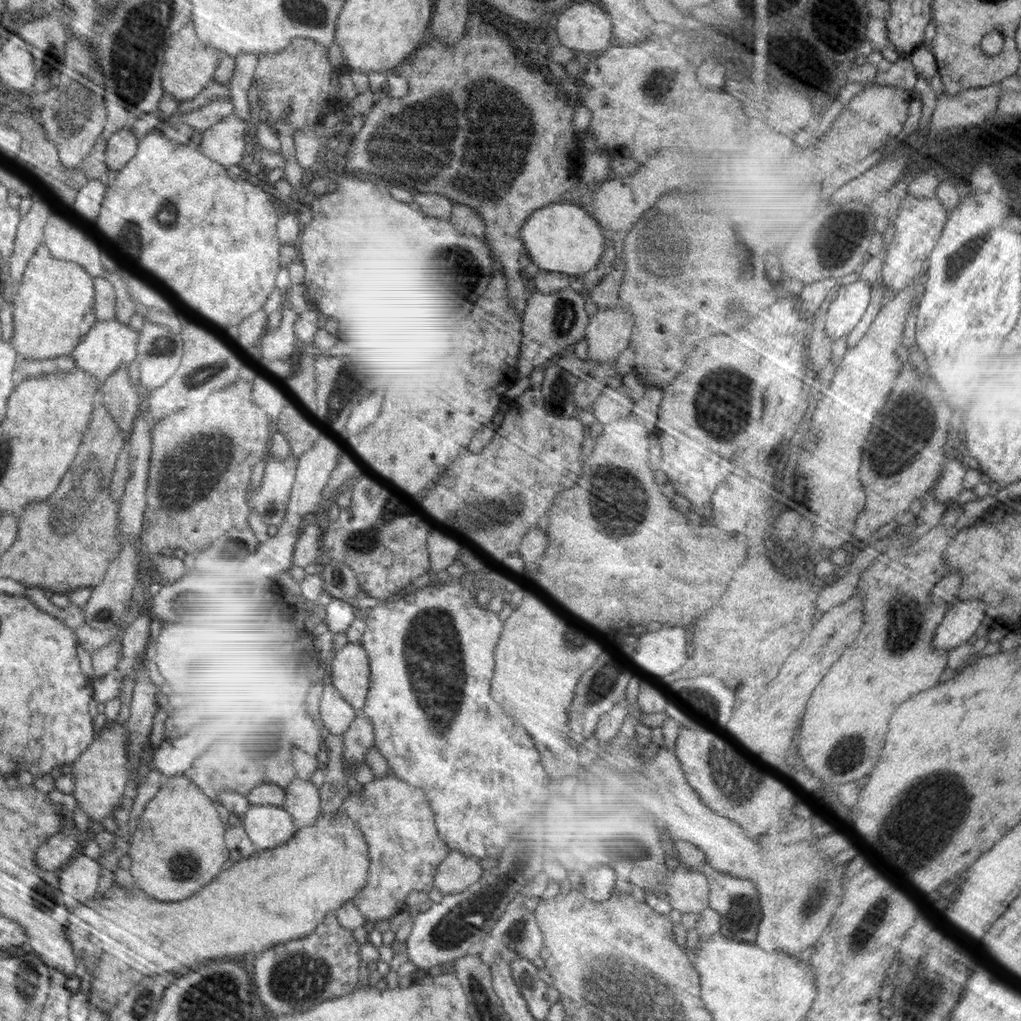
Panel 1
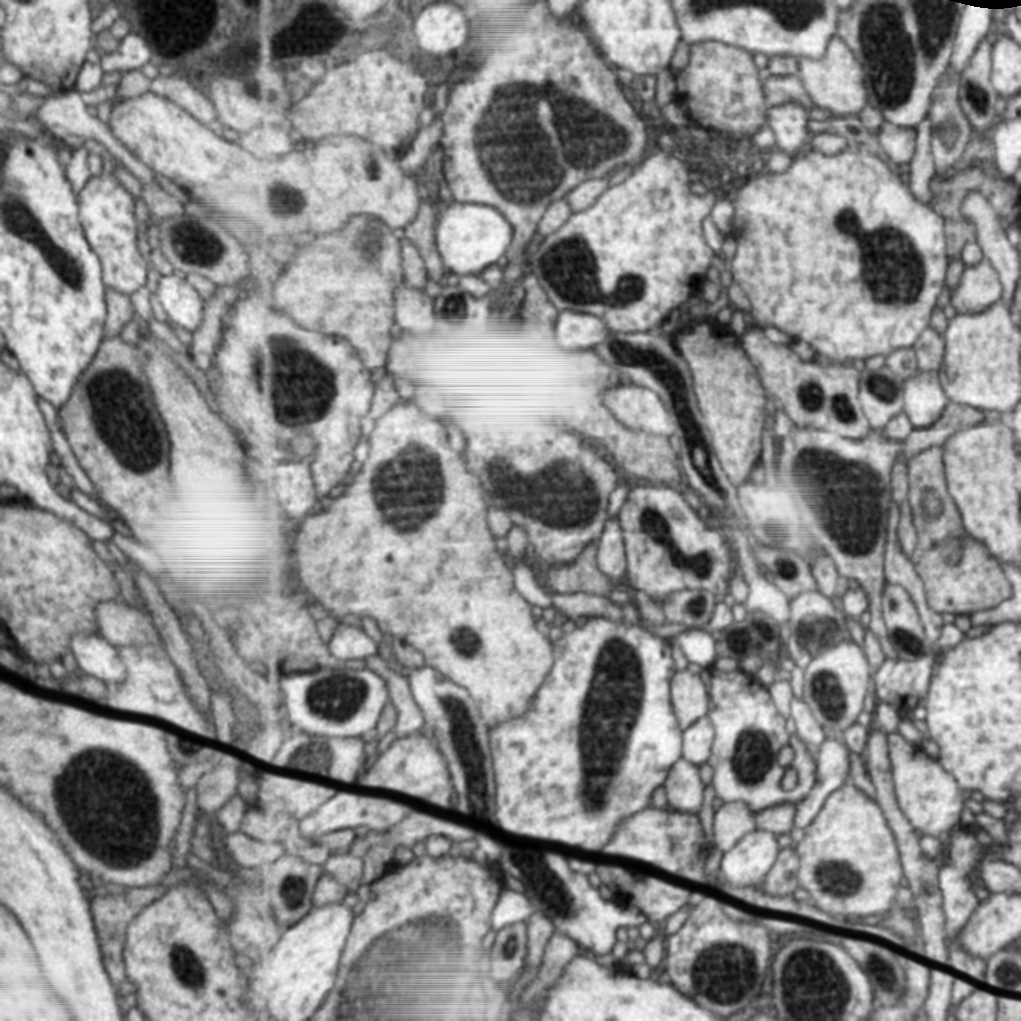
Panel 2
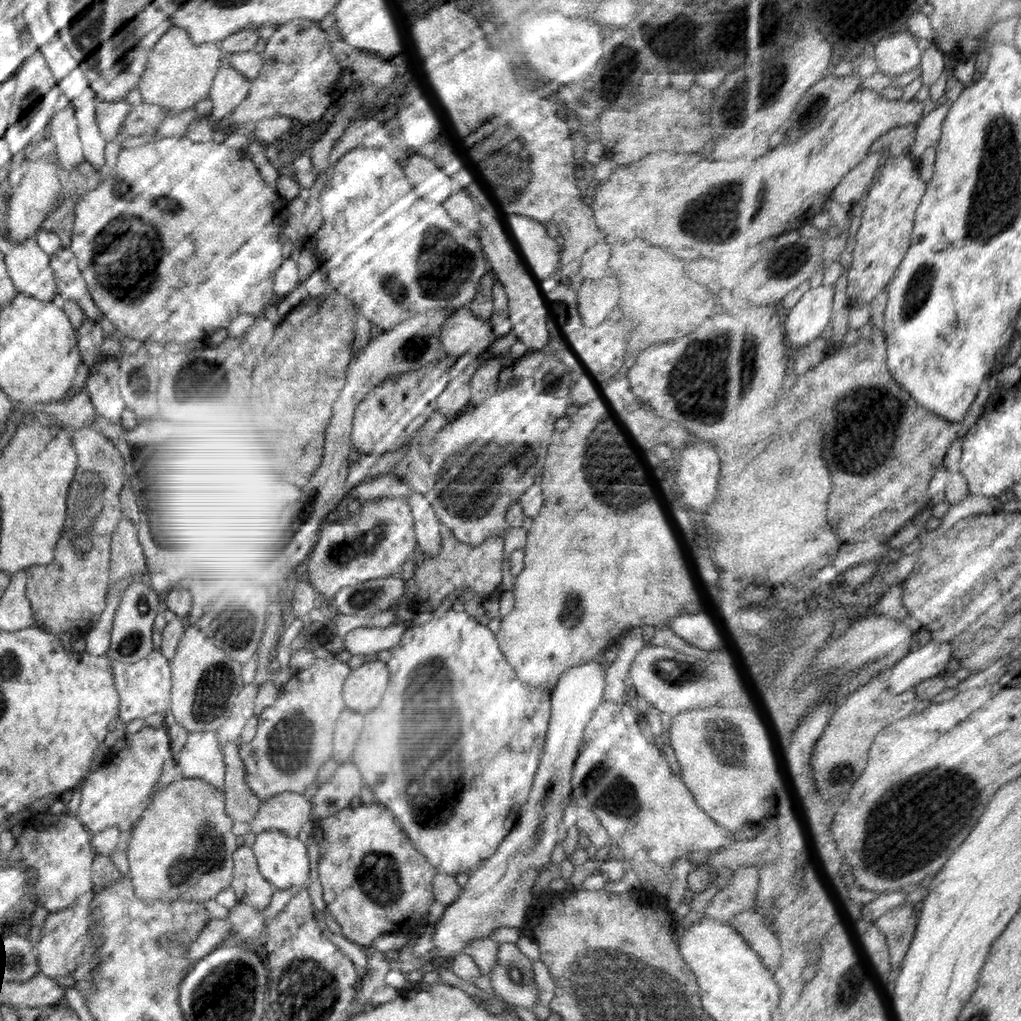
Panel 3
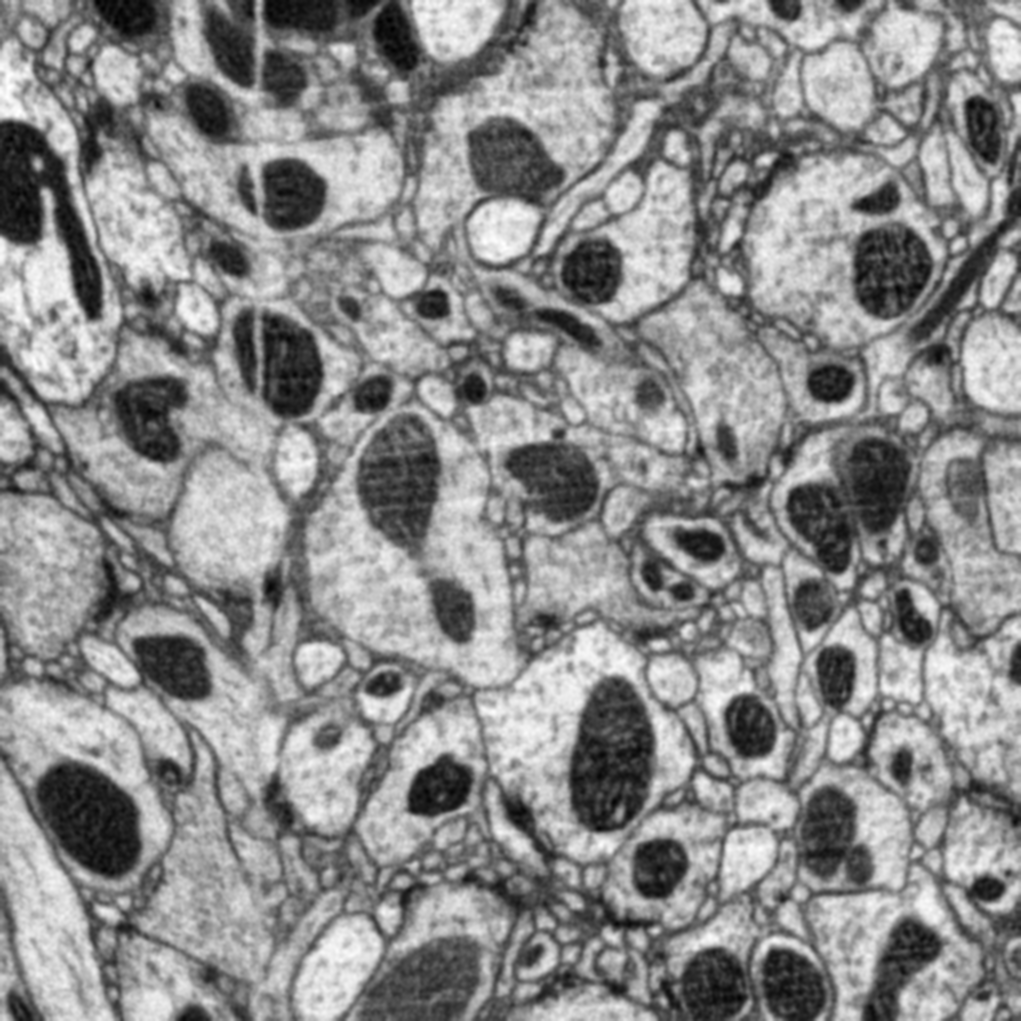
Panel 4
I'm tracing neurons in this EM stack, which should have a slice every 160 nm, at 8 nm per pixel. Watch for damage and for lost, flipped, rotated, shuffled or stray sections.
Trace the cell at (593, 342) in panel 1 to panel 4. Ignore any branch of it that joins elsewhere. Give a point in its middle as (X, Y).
(402, 276)

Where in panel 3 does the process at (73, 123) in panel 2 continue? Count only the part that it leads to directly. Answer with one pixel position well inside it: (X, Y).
(848, 191)

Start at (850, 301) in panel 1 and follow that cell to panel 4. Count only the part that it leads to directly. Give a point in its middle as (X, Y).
(198, 313)

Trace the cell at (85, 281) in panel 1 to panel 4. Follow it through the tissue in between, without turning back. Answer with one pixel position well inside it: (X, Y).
(1000, 367)

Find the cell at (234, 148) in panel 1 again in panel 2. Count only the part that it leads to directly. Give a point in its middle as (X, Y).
(789, 121)

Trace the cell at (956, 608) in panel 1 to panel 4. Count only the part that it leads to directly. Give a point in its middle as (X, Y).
(104, 657)

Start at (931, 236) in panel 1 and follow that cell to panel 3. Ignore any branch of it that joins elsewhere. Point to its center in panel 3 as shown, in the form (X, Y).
(884, 233)

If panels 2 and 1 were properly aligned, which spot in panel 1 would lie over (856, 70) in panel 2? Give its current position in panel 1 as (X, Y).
(161, 67)

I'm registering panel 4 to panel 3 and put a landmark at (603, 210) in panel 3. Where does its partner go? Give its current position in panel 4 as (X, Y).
(400, 189)

